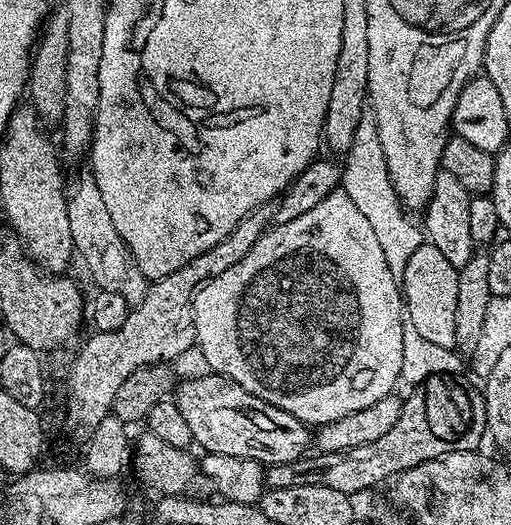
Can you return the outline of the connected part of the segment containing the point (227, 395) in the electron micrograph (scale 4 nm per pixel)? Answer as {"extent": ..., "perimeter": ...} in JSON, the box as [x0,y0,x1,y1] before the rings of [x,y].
{"extent":[174,374,309,466],"perimeter":[[[209,374],[193,380],[181,379],[178,384],[176,393],[174,393],[176,405],[186,417],[186,423],[190,425],[193,441],[197,445],[201,444],[205,453],[230,454],[239,460],[256,460],[267,466],[282,462],[294,462],[309,451],[309,425],[303,424],[298,418],[294,418],[294,414],[286,414],[286,410],[278,410],[278,406],[270,406],[260,396],[250,394],[250,390],[242,390],[242,386],[226,379],[225,376]]]}

